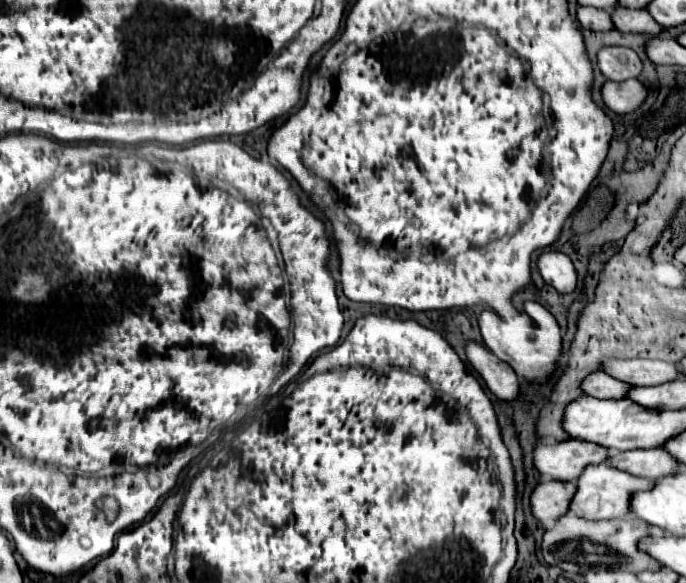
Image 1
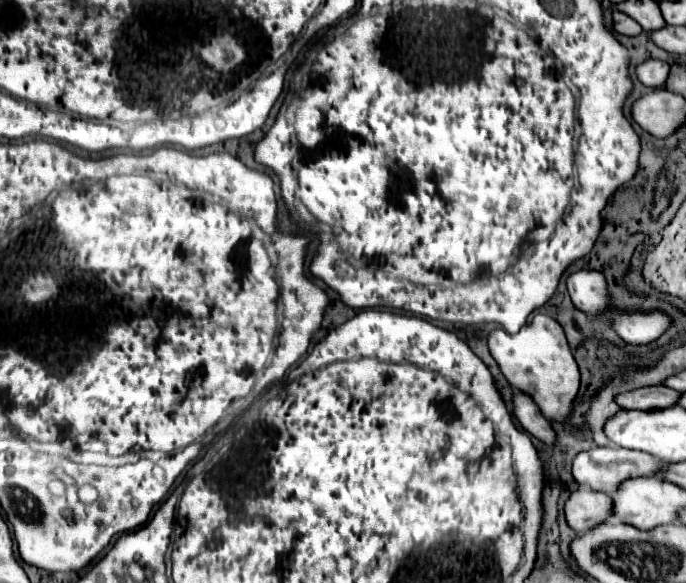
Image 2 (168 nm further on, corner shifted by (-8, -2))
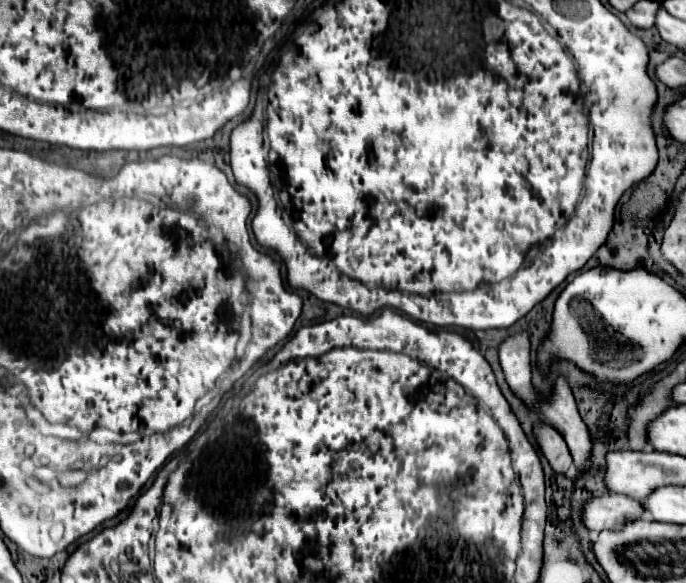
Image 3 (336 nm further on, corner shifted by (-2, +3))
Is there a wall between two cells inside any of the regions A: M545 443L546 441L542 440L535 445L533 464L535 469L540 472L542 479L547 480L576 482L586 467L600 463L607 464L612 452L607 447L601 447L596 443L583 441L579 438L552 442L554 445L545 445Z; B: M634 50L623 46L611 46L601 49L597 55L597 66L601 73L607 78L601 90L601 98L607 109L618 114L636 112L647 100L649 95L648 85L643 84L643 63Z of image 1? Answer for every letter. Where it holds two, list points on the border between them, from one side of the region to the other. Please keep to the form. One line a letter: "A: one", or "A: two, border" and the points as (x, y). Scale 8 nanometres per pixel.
A: one
B: two, border (639, 78), (634, 77), (620, 81), (607, 80)

